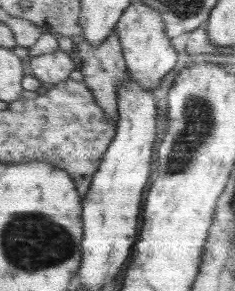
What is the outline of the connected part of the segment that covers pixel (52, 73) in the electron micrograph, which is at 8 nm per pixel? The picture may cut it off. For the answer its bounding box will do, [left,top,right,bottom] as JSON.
[30,51,76,87]

